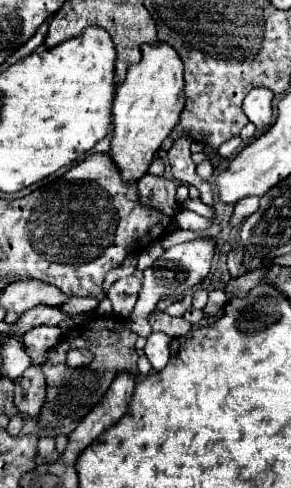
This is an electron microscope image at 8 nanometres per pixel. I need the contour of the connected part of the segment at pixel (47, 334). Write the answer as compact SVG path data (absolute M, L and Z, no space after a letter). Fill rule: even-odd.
M43 325L43 327L33 327L31 331L27 331L23 335L23 345L25 345L29 357L33 359L33 365L39 365L45 361L47 349L51 349L51 347L55 347L55 343L59 343L61 333L63 331L57 325Z

